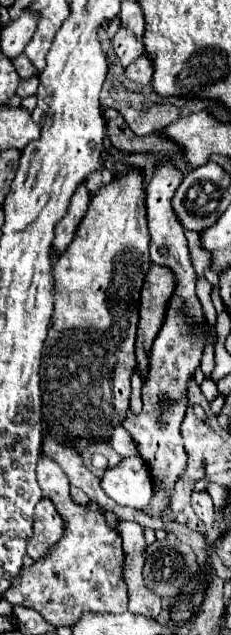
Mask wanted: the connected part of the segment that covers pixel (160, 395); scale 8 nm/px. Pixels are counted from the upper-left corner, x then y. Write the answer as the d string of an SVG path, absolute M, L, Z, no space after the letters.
M158 168L154 172L150 184L146 186L146 216L148 216L148 228L150 228L150 258L154 264L160 264L168 268L176 278L176 290L168 302L166 308L166 320L162 324L162 330L158 332L154 346L150 350L150 372L142 386L142 414L134 416L128 410L126 420L122 426L134 436L138 442L138 454L146 460L150 466L150 472L156 480L162 484L154 488L154 500L158 500L158 508L152 508L148 514L158 516L160 510L170 502L172 486L178 478L178 474L186 466L186 452L182 448L182 436L180 436L180 422L186 412L186 380L194 374L194 370L200 366L202 348L206 342L204 332L204 310L196 296L196 272L192 268L192 258L188 250L186 236L182 232L182 226L178 220L174 220L174 212L170 212L170 196L174 196L174 188L182 182L182 176L174 172L174 168Z

